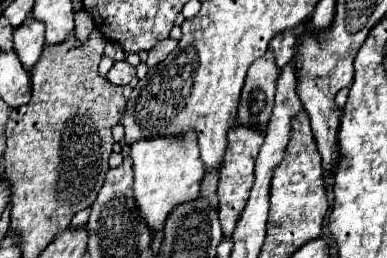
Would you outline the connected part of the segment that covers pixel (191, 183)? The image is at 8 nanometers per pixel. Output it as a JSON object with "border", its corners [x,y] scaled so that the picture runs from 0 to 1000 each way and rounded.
{"border":[[[483,508],[473,516],[473,531],[385,531],[349,547],[339,562],[339,609],[349,663],[349,779],[380,872],[395,895],[411,895],[421,888],[426,841],[432,826],[442,826],[442,810],[514,764],[530,647],[514,609],[504,508]]]}

